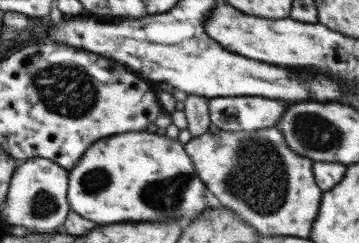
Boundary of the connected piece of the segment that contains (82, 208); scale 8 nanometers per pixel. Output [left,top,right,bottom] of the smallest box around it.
[67,132,211,224]

